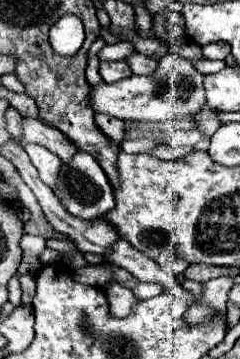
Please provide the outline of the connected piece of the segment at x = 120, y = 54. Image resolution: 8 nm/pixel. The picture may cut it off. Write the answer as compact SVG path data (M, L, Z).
M119 42L119 44L107 44L101 52L99 52L99 60L125 60L129 54L135 52L133 42Z

